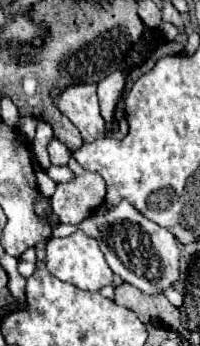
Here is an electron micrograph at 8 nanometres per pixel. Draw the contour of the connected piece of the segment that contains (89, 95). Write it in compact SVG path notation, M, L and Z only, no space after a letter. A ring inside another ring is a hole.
M73 86L55 100L57 108L77 126L85 142L93 142L105 134L105 120L99 114L95 86Z

